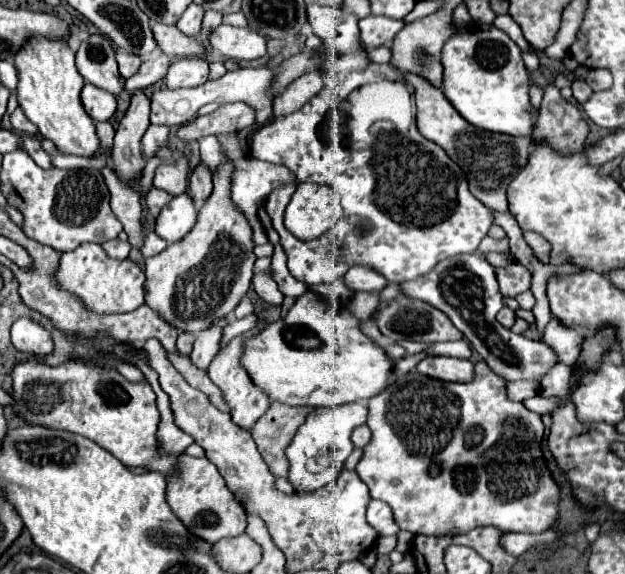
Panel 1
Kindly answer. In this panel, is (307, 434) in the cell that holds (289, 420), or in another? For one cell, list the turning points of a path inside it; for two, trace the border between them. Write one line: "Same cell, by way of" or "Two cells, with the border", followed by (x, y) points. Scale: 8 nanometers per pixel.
Two cells, with the border (288, 479), (289, 461), (286, 459), (286, 449), (293, 441), (301, 424), (305, 423), (305, 418), (314, 409)

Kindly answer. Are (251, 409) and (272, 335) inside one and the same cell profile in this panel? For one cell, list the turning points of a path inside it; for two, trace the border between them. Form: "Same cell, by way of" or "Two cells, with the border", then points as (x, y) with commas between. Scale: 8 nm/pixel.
Two cells, with the border (270, 401), (265, 392), (250, 379), (249, 373), (243, 367)

